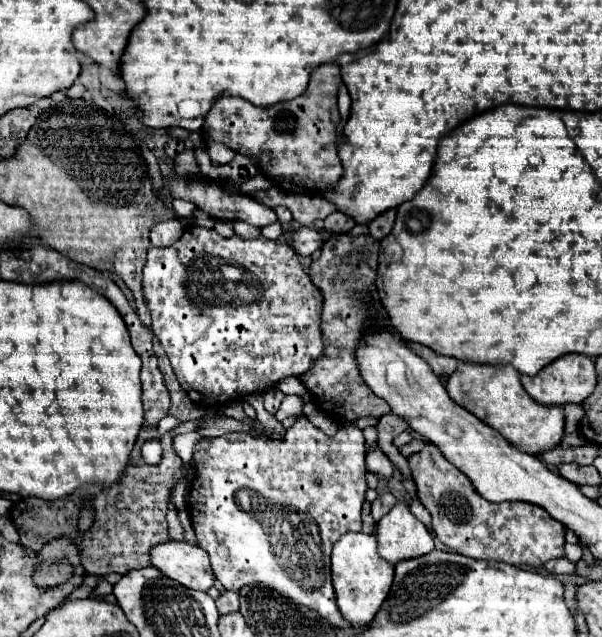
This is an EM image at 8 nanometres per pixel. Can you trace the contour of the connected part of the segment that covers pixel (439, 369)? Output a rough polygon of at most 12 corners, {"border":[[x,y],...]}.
{"border":[[405,341],[413,353],[425,359],[437,377],[455,371],[457,359],[443,357],[425,345]]}

